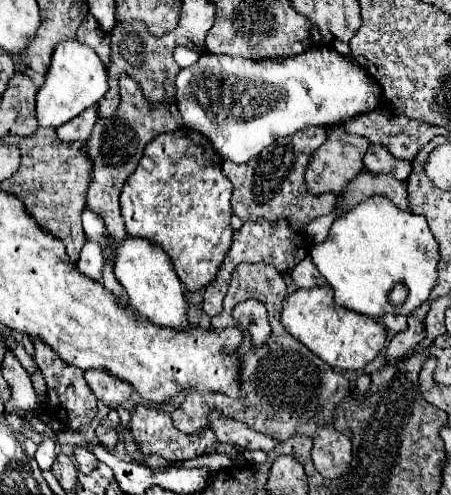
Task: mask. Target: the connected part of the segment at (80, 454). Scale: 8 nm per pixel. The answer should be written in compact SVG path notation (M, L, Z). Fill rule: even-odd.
M76 448L76 450L74 450L74 458L76 458L78 470L80 470L82 474L88 474L88 472L92 472L92 470L98 466L96 456L94 456L88 448Z

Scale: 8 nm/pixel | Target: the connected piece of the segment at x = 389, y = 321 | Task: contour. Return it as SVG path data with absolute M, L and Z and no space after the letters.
M384 316L384 318L380 318L380 322L386 326L386 328L390 328L392 332L404 332L406 328L408 328L408 324L406 324L406 316Z

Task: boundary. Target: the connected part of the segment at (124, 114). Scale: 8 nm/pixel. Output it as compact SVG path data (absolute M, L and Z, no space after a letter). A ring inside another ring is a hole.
M128 74L120 76L120 106L112 118L98 118L94 130L86 142L86 154L92 160L92 180L86 190L86 208L96 212L96 216L104 222L108 236L112 234L114 242L126 240L124 220L118 206L120 190L126 178L136 170L138 160L142 158L144 146L162 132L174 132L182 126L182 116L176 102L150 102L142 86L130 78Z

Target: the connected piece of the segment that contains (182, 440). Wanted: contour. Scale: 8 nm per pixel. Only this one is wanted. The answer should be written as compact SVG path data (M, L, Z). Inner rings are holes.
M138 404L132 410L130 430L136 436L136 440L142 442L142 450L162 454L168 460L190 460L190 458L196 458L202 454L210 454L216 448L216 436L210 428L204 428L198 434L184 434L174 426L172 416L168 412L164 412L162 408L148 408L144 404Z

